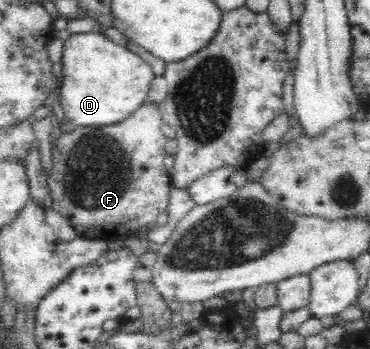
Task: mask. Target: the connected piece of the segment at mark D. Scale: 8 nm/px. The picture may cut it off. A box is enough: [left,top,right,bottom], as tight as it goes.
[59,33,156,127]

